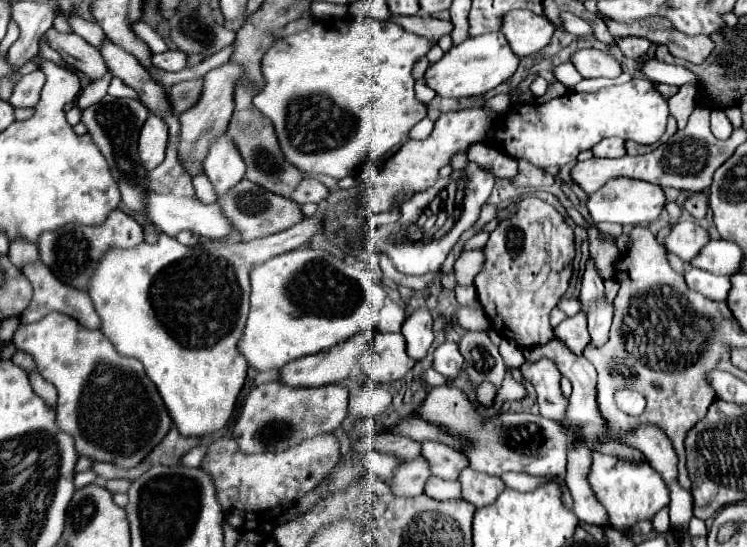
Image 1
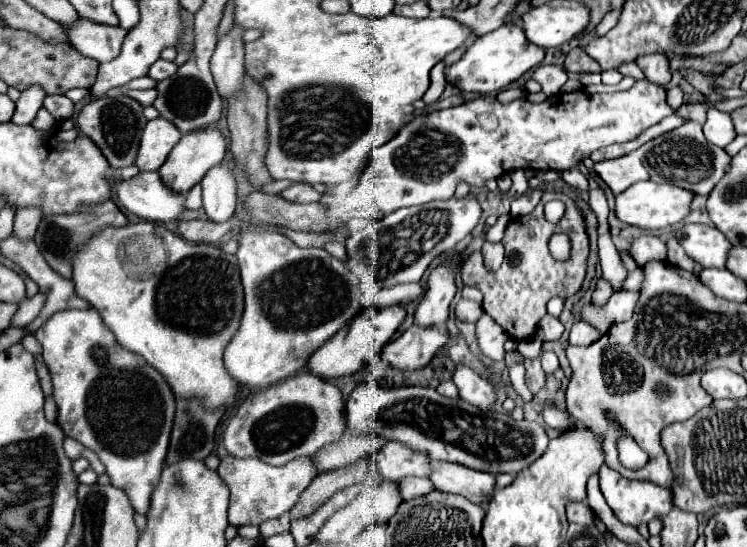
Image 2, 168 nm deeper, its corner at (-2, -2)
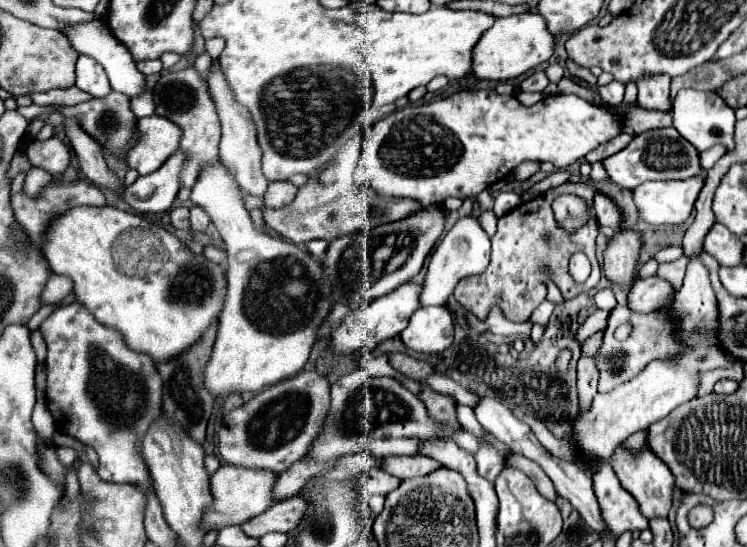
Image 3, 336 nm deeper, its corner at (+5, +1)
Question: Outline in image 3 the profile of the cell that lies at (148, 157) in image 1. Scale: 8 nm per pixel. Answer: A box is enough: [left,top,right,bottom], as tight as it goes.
[126,115,180,175]

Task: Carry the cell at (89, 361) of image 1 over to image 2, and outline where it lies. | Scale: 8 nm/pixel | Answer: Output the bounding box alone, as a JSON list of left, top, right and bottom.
[35,308,175,516]

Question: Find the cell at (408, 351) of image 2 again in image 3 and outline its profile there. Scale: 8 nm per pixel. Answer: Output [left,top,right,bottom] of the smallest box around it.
[400,307,454,355]

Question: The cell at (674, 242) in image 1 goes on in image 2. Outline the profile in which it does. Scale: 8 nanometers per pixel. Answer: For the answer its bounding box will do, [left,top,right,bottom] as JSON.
[677,224,731,268]

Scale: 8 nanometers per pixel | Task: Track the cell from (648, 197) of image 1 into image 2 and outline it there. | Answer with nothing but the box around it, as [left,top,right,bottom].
[617,182,693,230]

